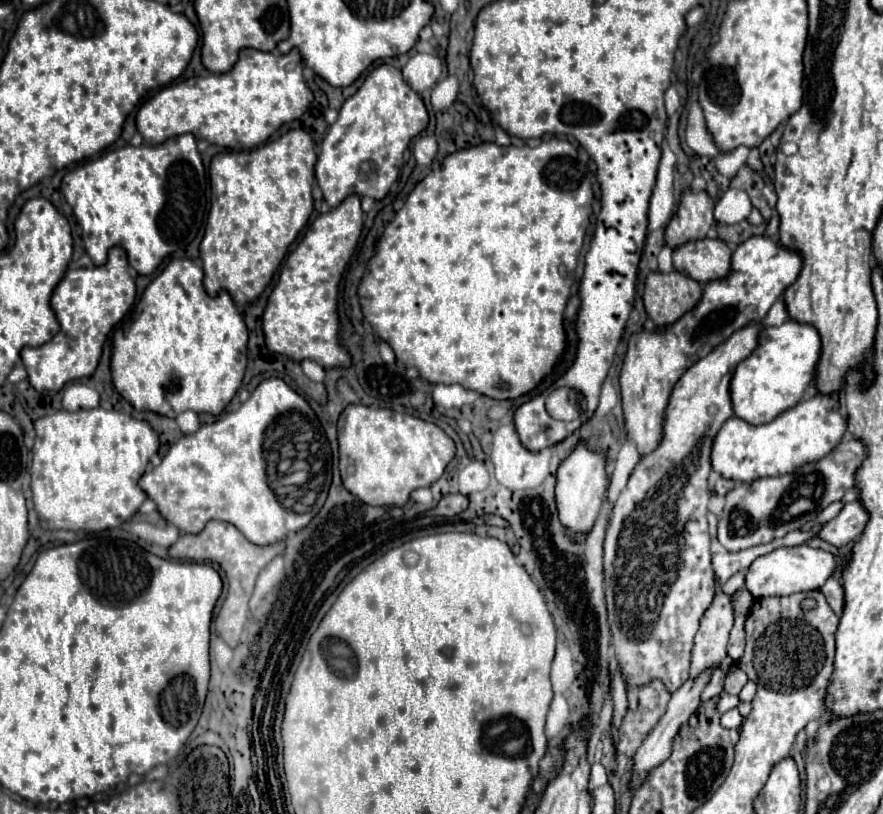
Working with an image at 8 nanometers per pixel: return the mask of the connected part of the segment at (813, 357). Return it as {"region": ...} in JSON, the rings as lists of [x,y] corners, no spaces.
{"region":[[[790,320],[782,326],[766,326],[760,334],[760,346],[734,372],[730,384],[734,414],[750,424],[766,424],[796,406],[804,392],[816,386],[820,352],[820,334],[812,324]]]}

